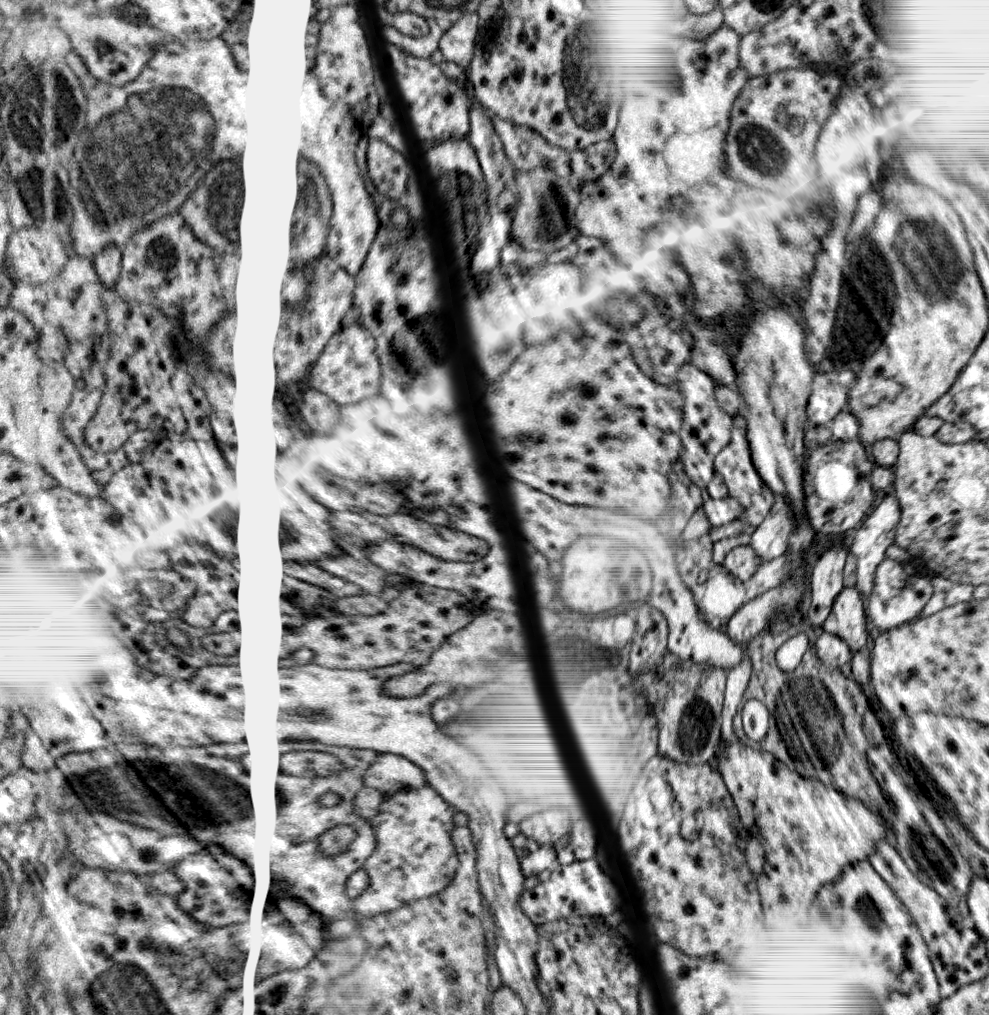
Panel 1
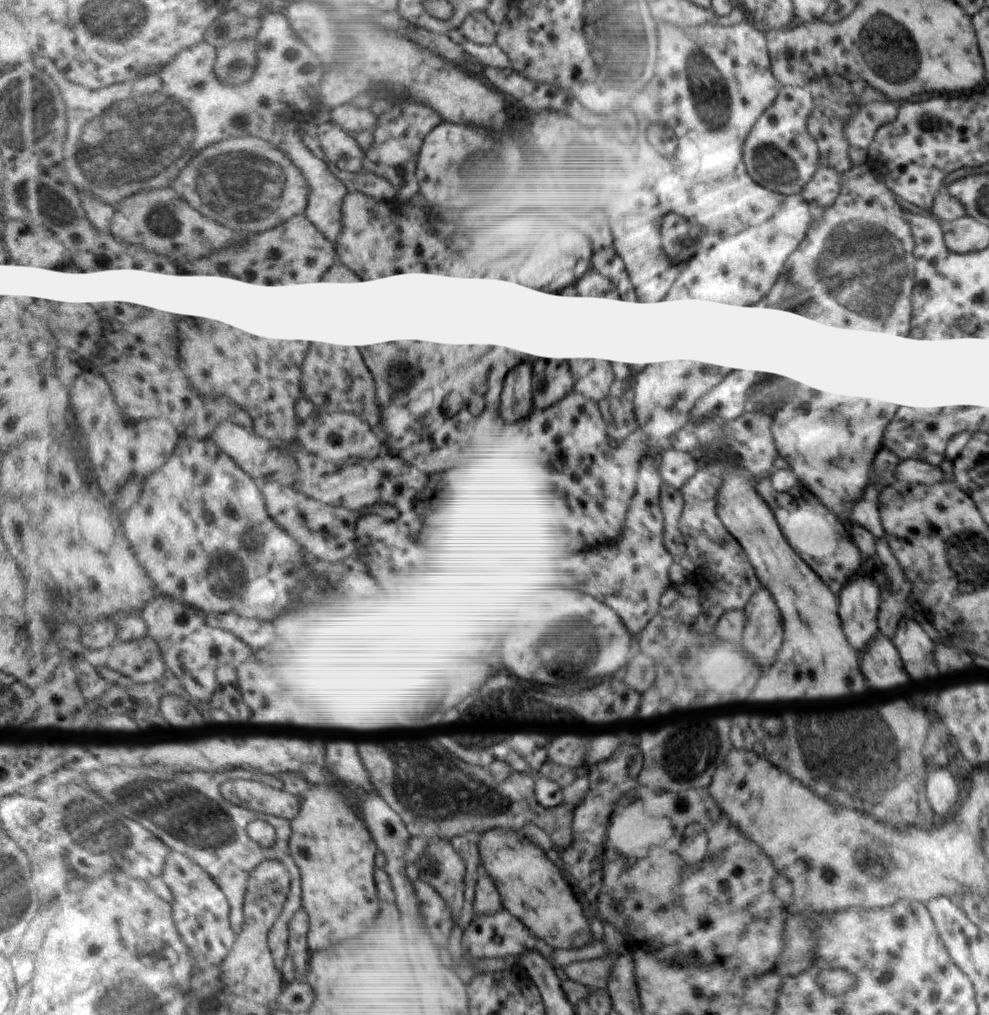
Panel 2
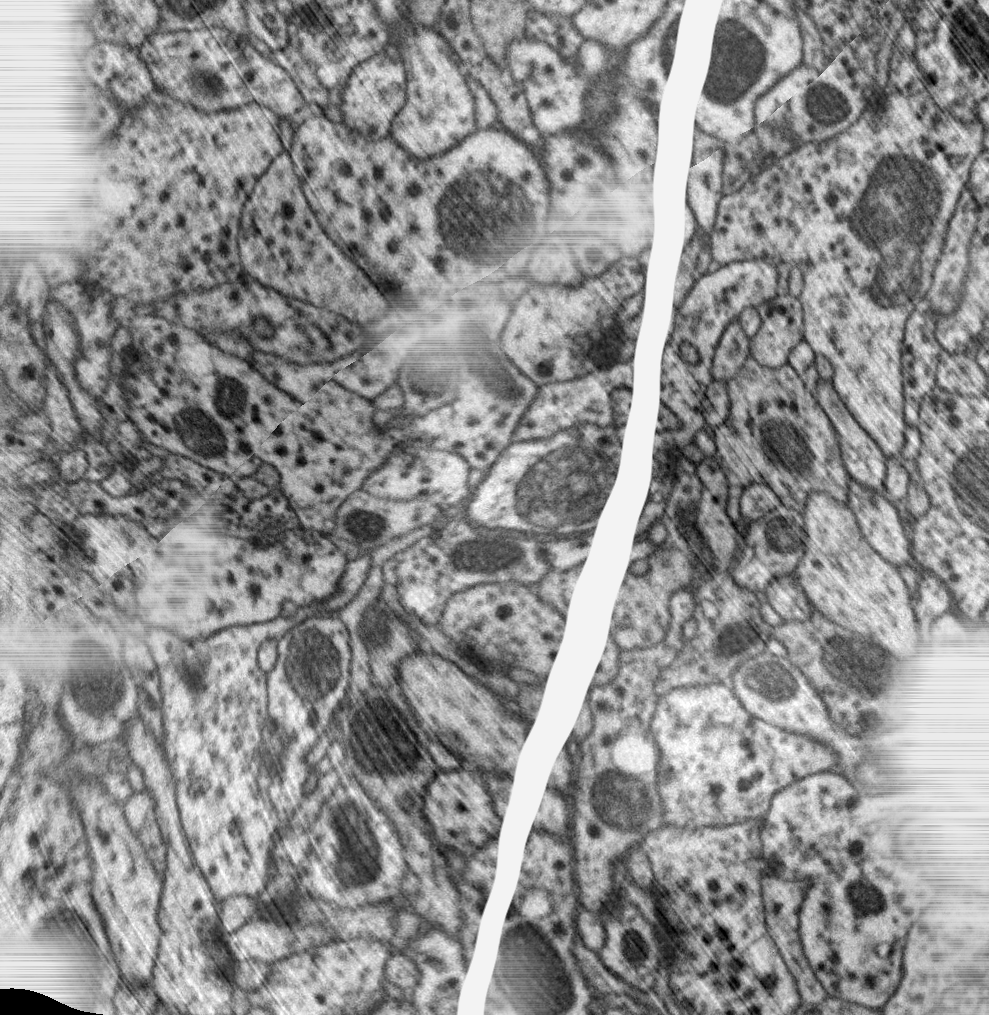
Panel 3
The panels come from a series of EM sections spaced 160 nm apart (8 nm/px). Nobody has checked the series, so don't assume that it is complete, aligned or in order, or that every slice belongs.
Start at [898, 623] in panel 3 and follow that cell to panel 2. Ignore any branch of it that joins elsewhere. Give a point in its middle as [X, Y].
[817, 673]

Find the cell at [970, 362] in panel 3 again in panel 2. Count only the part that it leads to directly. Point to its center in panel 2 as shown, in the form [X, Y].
[918, 472]

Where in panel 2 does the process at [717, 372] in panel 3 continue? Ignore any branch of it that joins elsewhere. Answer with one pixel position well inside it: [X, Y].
[678, 466]

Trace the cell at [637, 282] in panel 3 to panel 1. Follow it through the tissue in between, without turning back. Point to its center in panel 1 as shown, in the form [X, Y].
[612, 438]

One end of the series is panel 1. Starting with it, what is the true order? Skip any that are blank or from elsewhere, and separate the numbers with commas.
1, 2, 3

